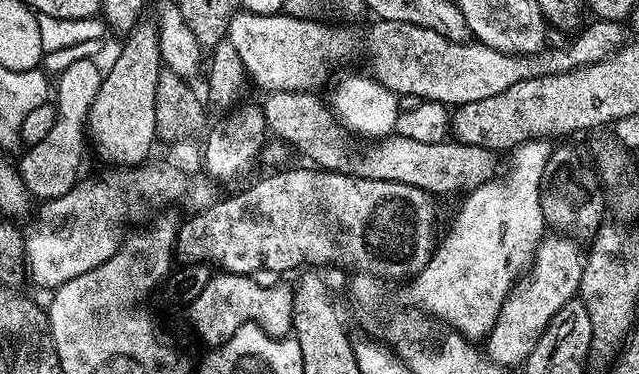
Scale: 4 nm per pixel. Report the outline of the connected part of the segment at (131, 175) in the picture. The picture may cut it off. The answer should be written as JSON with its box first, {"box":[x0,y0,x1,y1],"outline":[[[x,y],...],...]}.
{"box":[26,163,190,290],"outline":[[[154,163],[130,166],[125,170],[106,170],[110,172],[102,172],[99,176],[83,175],[62,197],[45,201],[41,205],[42,213],[38,216],[38,229],[26,240],[29,279],[35,280],[42,288],[53,290],[64,286],[64,282],[72,282],[72,278],[80,278],[80,274],[88,274],[88,270],[96,270],[96,266],[108,262],[108,258],[112,258],[112,254],[122,247],[122,227],[125,224],[138,224],[148,219],[157,204],[174,204],[184,199],[190,192],[185,174],[170,164]]]}

